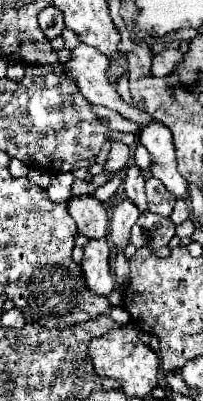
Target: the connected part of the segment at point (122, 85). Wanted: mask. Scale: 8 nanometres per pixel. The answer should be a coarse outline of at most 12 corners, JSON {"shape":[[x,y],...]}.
{"shape":[[126,72],[117,84],[121,98],[132,105],[129,90],[129,73]]}

